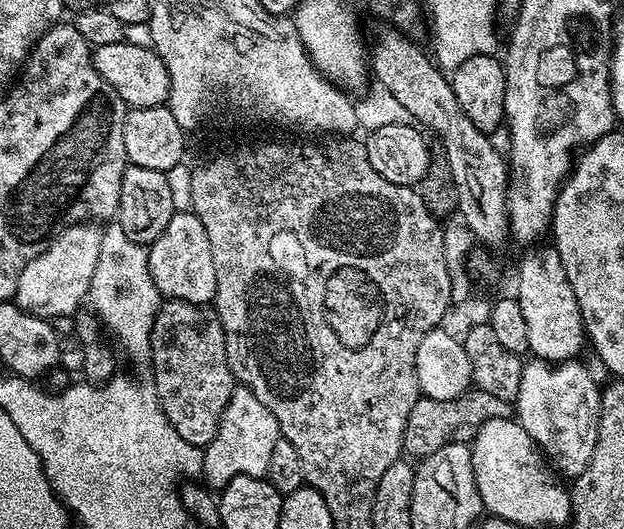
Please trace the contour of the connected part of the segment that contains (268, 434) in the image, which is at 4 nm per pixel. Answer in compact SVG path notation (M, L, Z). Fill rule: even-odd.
M233 386L230 401L220 418L218 433L214 433L214 441L210 441L210 445L202 451L203 482L209 488L223 489L227 483L234 481L234 477L267 476L274 445L281 437L274 413L270 413L270 409L266 409L266 405L262 405L248 387Z

